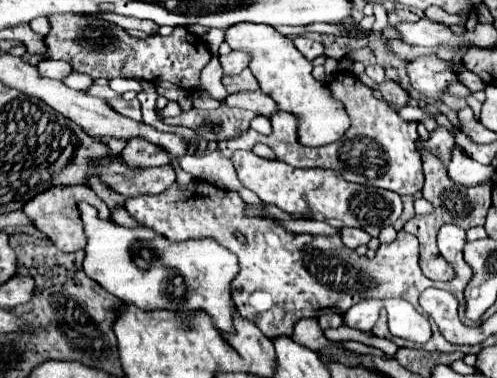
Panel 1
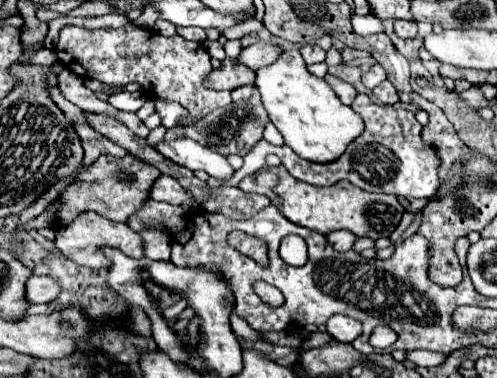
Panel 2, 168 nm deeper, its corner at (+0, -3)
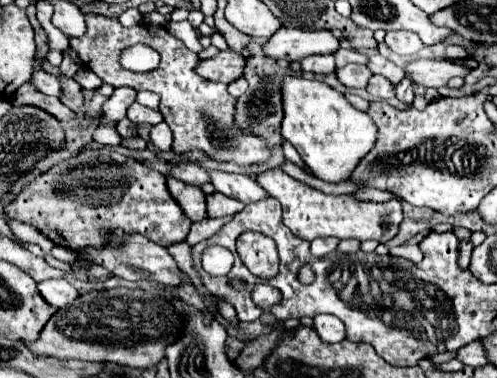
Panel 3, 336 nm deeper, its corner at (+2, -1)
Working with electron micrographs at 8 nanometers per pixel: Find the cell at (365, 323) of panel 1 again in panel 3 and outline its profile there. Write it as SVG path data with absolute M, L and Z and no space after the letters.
M320 314L320 316L314 316L312 320L314 320L316 334L324 342L338 342L338 340L344 340L346 338L344 324L336 316L332 316L332 314Z

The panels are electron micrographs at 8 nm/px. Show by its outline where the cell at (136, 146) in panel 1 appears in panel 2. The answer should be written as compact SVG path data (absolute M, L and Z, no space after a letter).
M126 154L124 158L100 156L90 168L80 170L76 180L62 192L62 210L58 212L58 222L68 224L78 212L84 210L94 210L104 218L126 222L126 218L134 214L148 198L148 186L152 186L158 176L160 170L156 166L138 160L134 154Z

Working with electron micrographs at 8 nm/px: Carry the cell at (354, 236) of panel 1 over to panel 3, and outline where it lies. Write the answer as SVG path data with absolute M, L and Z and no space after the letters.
M316 238L310 242L310 252L314 256L324 256L328 252L334 252L336 246L338 246L338 240L334 240L334 238Z

